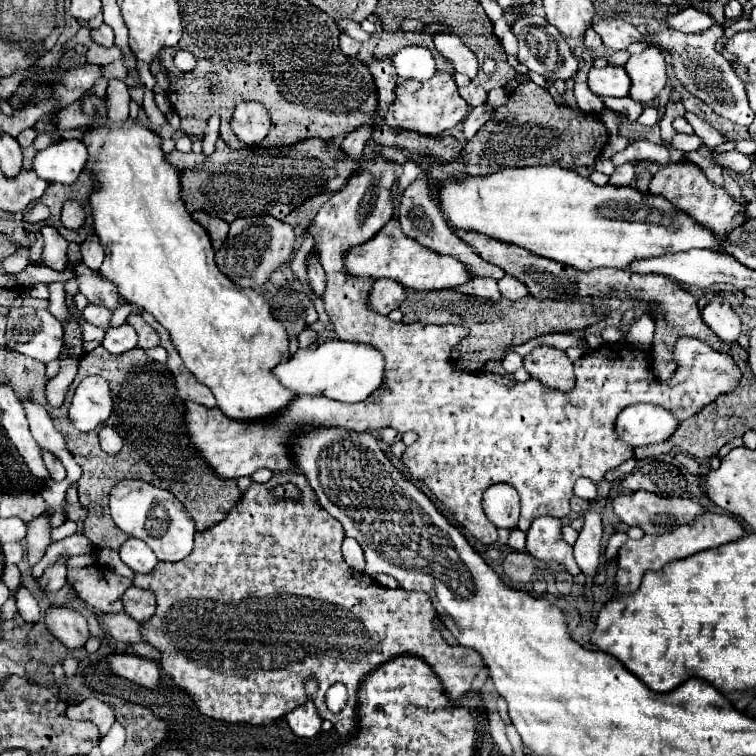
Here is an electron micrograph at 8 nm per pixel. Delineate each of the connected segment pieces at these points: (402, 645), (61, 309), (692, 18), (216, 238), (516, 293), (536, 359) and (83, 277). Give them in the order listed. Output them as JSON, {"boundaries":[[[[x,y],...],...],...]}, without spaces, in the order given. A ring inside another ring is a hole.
{"boundaries":[[[[279,472],[279,474],[273,474],[273,478],[267,484],[251,484],[249,490],[235,504],[235,508],[231,508],[231,512],[227,514],[225,520],[221,520],[219,524],[211,526],[205,532],[197,532],[195,534],[195,548],[193,548],[191,556],[187,556],[181,562],[159,562],[157,568],[155,568],[155,572],[151,572],[151,574],[135,574],[135,586],[147,588],[147,590],[151,590],[157,596],[157,612],[155,612],[155,616],[151,616],[151,620],[147,620],[147,622],[141,624],[143,640],[147,640],[149,644],[153,644],[161,652],[161,656],[163,656],[161,668],[173,680],[173,684],[177,688],[181,688],[183,692],[187,692],[193,698],[193,702],[195,702],[195,706],[197,706],[197,710],[201,714],[205,714],[209,718],[215,718],[215,720],[233,722],[233,724],[253,724],[253,726],[269,724],[269,722],[285,716],[293,708],[301,706],[305,700],[309,700],[309,696],[303,696],[305,680],[307,678],[315,678],[319,682],[319,688],[317,688],[317,692],[311,698],[317,704],[317,710],[319,710],[321,718],[331,720],[333,726],[335,726],[335,730],[343,738],[347,738],[347,736],[351,736],[357,730],[357,688],[361,684],[361,678],[365,678],[367,672],[375,670],[383,662],[387,662],[387,660],[391,660],[395,656],[403,656],[403,654],[411,654],[411,656],[417,656],[423,662],[427,662],[433,668],[433,672],[439,676],[439,680],[445,684],[445,692],[447,692],[447,696],[451,700],[457,700],[459,696],[463,696],[465,692],[471,690],[471,682],[475,680],[477,672],[483,668],[481,656],[475,654],[475,650],[465,648],[465,646],[453,648],[453,646],[449,646],[441,638],[439,630],[431,622],[433,618],[437,618],[437,612],[435,612],[431,600],[423,592],[389,590],[385,586],[379,586],[373,578],[365,576],[363,572],[351,570],[345,564],[343,556],[341,556],[341,542],[343,542],[343,538],[345,538],[345,534],[343,534],[341,522],[333,520],[327,512],[323,512],[323,508],[317,506],[315,492],[307,484],[307,478],[303,478],[297,472],[283,472],[283,474]],[[287,482],[295,484],[299,488],[299,492],[301,492],[299,498],[295,498],[295,500],[293,498],[279,498],[279,496],[273,494],[273,488],[283,486]],[[335,682],[345,684],[347,692],[349,692],[345,708],[341,712],[337,712],[337,714],[329,712],[329,708],[325,706],[325,692]]],[[[61,282],[49,284],[49,292],[51,292],[51,296],[49,296],[49,312],[53,316],[57,316],[57,320],[61,320],[61,324],[65,326],[69,310],[67,310],[65,298],[63,298],[63,284]]],[[[689,6],[679,10],[677,14],[671,14],[667,18],[667,26],[673,30],[681,30],[681,32],[703,32],[707,28],[711,28],[715,22],[711,20],[711,16],[699,12],[697,8]]],[[[195,212],[195,214],[193,214],[193,220],[197,220],[197,222],[207,230],[207,234],[209,234],[209,238],[211,238],[213,250],[219,250],[221,244],[225,242],[225,238],[227,238],[229,224],[225,224],[223,220],[219,220],[219,218],[215,218],[215,216],[209,216],[209,214],[205,214],[205,212]]],[[[503,276],[503,280],[499,280],[497,284],[501,290],[501,296],[509,298],[509,300],[519,300],[519,298],[529,294],[527,288],[517,278],[511,278],[511,276]]],[[[545,344],[535,346],[531,354],[523,358],[523,366],[531,374],[531,378],[537,378],[549,388],[559,388],[561,392],[569,392],[575,386],[571,360],[563,350],[557,350],[553,346]]],[[[83,262],[73,266],[77,272],[77,282],[81,294],[89,300],[89,304],[99,304],[111,310],[117,310],[121,306],[121,296],[117,294],[115,284],[101,280],[93,270],[89,270]]]]}

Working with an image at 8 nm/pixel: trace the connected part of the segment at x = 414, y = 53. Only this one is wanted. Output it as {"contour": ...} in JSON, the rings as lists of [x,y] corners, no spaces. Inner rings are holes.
{"contour":[[[405,46],[395,54],[395,70],[399,78],[413,78],[413,80],[429,80],[435,72],[435,58],[423,46]]]}

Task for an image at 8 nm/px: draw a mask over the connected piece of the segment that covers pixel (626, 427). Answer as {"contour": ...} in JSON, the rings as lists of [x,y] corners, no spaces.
{"contour":[[[635,404],[619,414],[615,432],[623,442],[635,448],[665,442],[677,428],[679,422],[671,412],[655,404]]]}

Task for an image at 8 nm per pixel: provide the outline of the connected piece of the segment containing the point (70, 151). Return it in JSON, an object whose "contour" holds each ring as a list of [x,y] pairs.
{"contour":[[[61,140],[37,152],[33,160],[33,170],[37,172],[39,178],[47,182],[73,184],[85,170],[87,156],[87,146],[81,140]]]}

